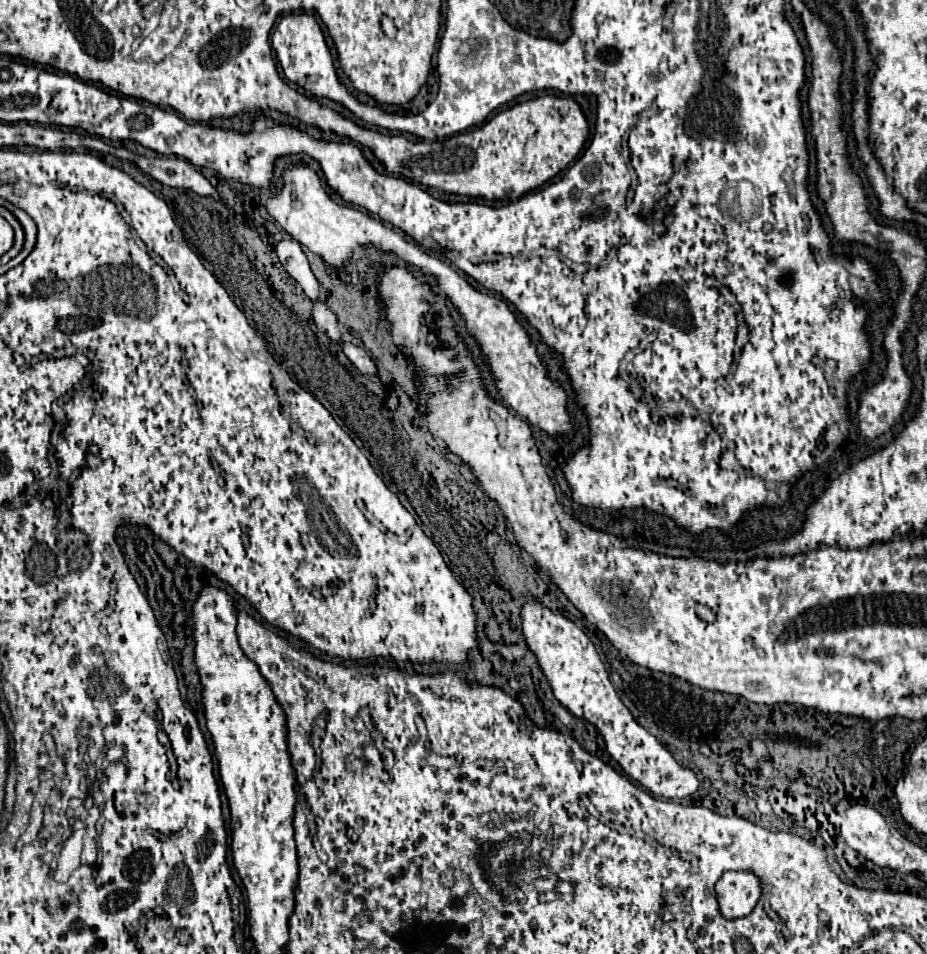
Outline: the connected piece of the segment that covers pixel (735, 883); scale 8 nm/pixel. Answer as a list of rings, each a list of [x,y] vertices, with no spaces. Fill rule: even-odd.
[[[727,871],[715,885],[719,911],[725,919],[747,917],[761,899],[761,879],[753,871]]]

